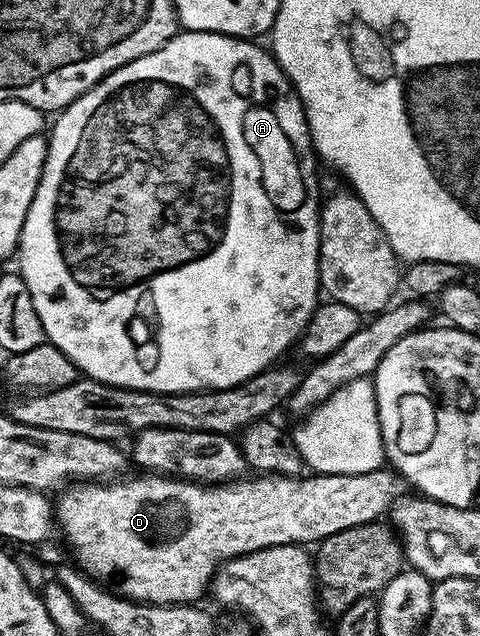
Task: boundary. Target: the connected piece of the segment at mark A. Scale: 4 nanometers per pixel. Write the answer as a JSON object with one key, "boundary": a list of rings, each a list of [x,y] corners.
{"boundary":[[[181,30],[181,31],[178,31],[178,33],[177,33],[177,35],[175,35],[175,36],[172,36],[172,37],[171,37],[171,39],[169,39],[169,40],[168,40],[168,41],[167,41],[167,43],[166,43],[166,44],[164,44],[164,46],[162,46],[162,48],[160,48],[160,49],[159,49],[159,50],[155,50],[155,51],[154,51],[154,52],[152,52],[152,53],[151,53],[151,54],[147,54],[147,55],[146,55],[146,56],[144,56],[144,57],[143,57],[143,58],[135,58],[135,59],[134,59],[134,60],[132,60],[132,61],[131,61],[131,62],[127,62],[127,63],[126,63],[126,64],[124,64],[124,65],[123,65],[123,66],[119,66],[119,67],[118,67],[118,68],[117,68],[117,69],[115,69],[115,70],[114,70],[114,72],[112,72],[112,73],[111,73],[111,74],[107,74],[107,75],[106,75],[106,76],[104,76],[104,77],[103,77],[103,79],[101,79],[101,81],[99,81],[99,83],[97,83],[97,84],[96,84],[96,86],[94,86],[94,88],[92,88],[92,89],[91,89],[91,90],[87,90],[87,91],[86,91],[86,92],[84,92],[84,93],[83,93],[83,95],[82,95],[82,96],[80,96],[80,97],[79,97],[79,98],[75,98],[75,102],[71,102],[71,103],[70,103],[70,104],[68,104],[68,105],[67,105],[67,107],[65,107],[65,108],[63,108],[63,109],[61,109],[61,111],[60,111],[60,113],[59,113],[59,115],[58,115],[58,116],[57,116],[57,117],[56,117],[56,119],[54,119],[54,120],[57,120],[57,121],[55,121],[55,122],[54,122],[54,124],[53,124],[53,133],[51,133],[51,134],[50,134],[50,133],[48,133],[48,136],[47,136],[47,139],[48,139],[48,142],[49,142],[49,153],[48,153],[48,154],[47,154],[47,158],[46,158],[46,159],[45,159],[45,165],[44,165],[44,166],[43,166],[43,174],[42,174],[42,175],[41,175],[41,181],[40,181],[40,182],[39,182],[39,186],[38,186],[38,187],[37,187],[37,189],[36,189],[36,190],[35,190],[35,198],[34,198],[34,199],[33,199],[33,201],[32,201],[32,202],[31,202],[31,206],[30,206],[30,207],[29,207],[29,209],[28,209],[28,210],[27,210],[27,218],[26,218],[26,219],[25,219],[25,225],[24,225],[24,226],[23,226],[23,230],[22,230],[22,231],[21,231],[21,243],[20,243],[20,245],[19,245],[19,257],[20,257],[20,256],[21,256],[21,268],[20,268],[20,267],[19,267],[19,274],[20,274],[20,275],[21,275],[21,276],[22,276],[22,277],[23,277],[23,278],[24,278],[24,279],[25,279],[25,281],[26,281],[26,282],[27,282],[27,290],[31,290],[31,302],[35,302],[35,314],[39,314],[39,322],[43,322],[43,330],[44,330],[44,331],[45,331],[45,339],[46,339],[46,341],[48,341],[48,343],[51,343],[51,344],[54,344],[54,345],[55,345],[55,346],[56,346],[56,348],[58,348],[58,349],[59,349],[59,350],[63,350],[63,354],[67,354],[67,358],[71,358],[71,362],[75,362],[75,366],[76,366],[76,367],[77,367],[77,370],[78,370],[78,373],[80,373],[80,375],[81,375],[81,376],[82,376],[82,377],[85,377],[85,378],[88,378],[88,379],[90,379],[90,380],[98,380],[98,381],[99,381],[99,382],[103,382],[103,383],[104,383],[104,384],[110,384],[110,385],[111,385],[111,386],[115,386],[115,387],[116,387],[116,388],[130,388],[130,389],[131,389],[131,390],[139,390],[139,391],[140,391],[140,392],[218,392],[218,391],[219,391],[219,390],[227,390],[227,389],[228,389],[228,388],[234,388],[234,387],[235,387],[235,386],[239,386],[239,385],[240,385],[240,384],[242,384],[242,383],[243,383],[243,382],[247,382],[247,378],[251,378],[251,377],[252,377],[252,376],[254,376],[254,375],[255,375],[255,374],[259,374],[259,373],[260,373],[260,372],[264,372],[264,371],[265,371],[265,369],[266,369],[266,368],[268,368],[268,367],[270,367],[270,366],[273,366],[273,365],[276,365],[276,364],[277,364],[277,363],[278,363],[278,361],[280,361],[280,360],[277,360],[277,359],[279,359],[279,358],[280,358],[280,356],[281,356],[281,355],[283,355],[283,354],[284,354],[284,352],[285,352],[285,351],[287,351],[287,350],[288,350],[288,348],[289,348],[289,347],[291,347],[291,346],[292,346],[292,344],[293,344],[293,347],[294,347],[294,345],[296,345],[296,344],[297,344],[297,343],[298,343],[298,341],[300,341],[300,339],[301,339],[301,333],[302,333],[302,332],[304,332],[304,331],[305,331],[305,327],[306,327],[306,326],[307,326],[307,322],[308,322],[308,321],[309,321],[309,320],[310,320],[310,318],[311,318],[311,317],[312,317],[312,316],[313,316],[313,309],[314,309],[314,308],[316,308],[316,307],[317,307],[317,305],[318,305],[318,303],[319,303],[319,281],[318,281],[318,279],[317,279],[317,251],[318,251],[318,250],[319,250],[319,242],[320,242],[320,241],[321,241],[321,222],[320,222],[320,219],[319,219],[319,199],[318,199],[318,200],[317,200],[317,164],[318,164],[318,165],[319,165],[319,160],[318,160],[318,157],[317,157],[317,156],[316,156],[316,155],[315,155],[315,153],[314,153],[314,150],[313,150],[313,140],[312,140],[312,138],[311,138],[311,137],[309,137],[309,123],[308,123],[308,122],[307,122],[307,118],[306,118],[306,117],[305,117],[305,111],[304,111],[304,110],[303,110],[303,106],[302,106],[302,105],[301,105],[301,100],[300,100],[300,98],[298,98],[298,96],[297,96],[297,92],[296,92],[296,90],[295,90],[295,89],[294,89],[294,88],[293,88],[293,86],[292,86],[292,84],[290,84],[290,83],[289,83],[289,79],[288,79],[288,78],[287,78],[287,77],[285,77],[285,71],[283,71],[283,69],[282,69],[282,68],[280,68],[280,66],[278,66],[278,65],[277,65],[277,60],[276,60],[276,59],[275,59],[275,57],[273,57],[273,53],[272,53],[272,51],[269,51],[269,50],[266,50],[266,49],[265,49],[265,52],[264,52],[264,50],[263,50],[263,49],[261,49],[261,48],[260,48],[260,46],[259,46],[259,45],[257,45],[257,42],[254,42],[254,41],[253,41],[253,40],[252,40],[252,39],[249,39],[249,38],[242,38],[242,37],[239,37],[239,36],[225,36],[225,35],[224,35],[224,34],[223,34],[223,33],[221,33],[221,32],[190,32],[190,31],[188,31],[188,30]]]}

